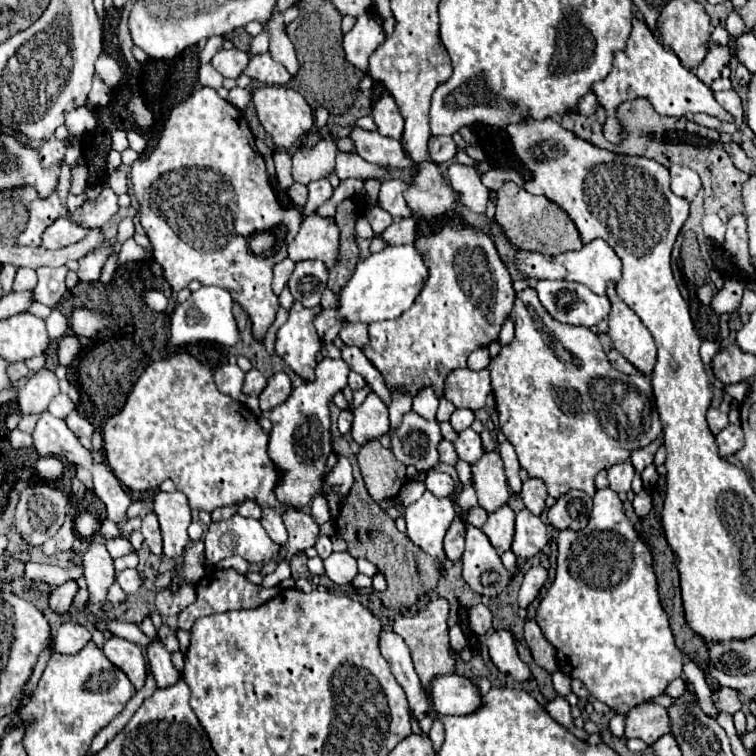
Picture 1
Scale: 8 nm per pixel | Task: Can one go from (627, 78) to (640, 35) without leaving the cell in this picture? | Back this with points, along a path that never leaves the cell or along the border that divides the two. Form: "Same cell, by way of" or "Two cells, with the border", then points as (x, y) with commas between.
Same cell, by way of (636, 59)

